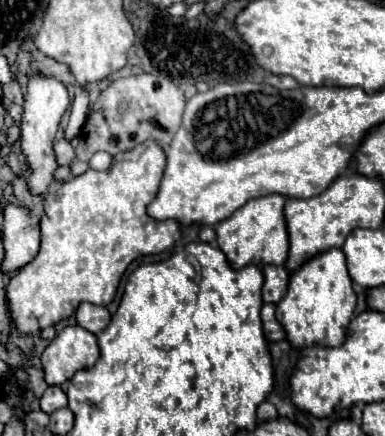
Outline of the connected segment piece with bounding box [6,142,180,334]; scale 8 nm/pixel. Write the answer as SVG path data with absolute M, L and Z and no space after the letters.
M148 142L116 154L108 170L88 170L46 194L40 250L32 262L10 276L6 286L6 314L18 334L56 326L82 302L108 306L122 274L138 256L160 254L180 238L176 222L156 222L146 214L146 206L156 198L164 166L164 152L156 142Z

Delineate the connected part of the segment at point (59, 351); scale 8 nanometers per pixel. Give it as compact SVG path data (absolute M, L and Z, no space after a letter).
M66 326L42 352L44 380L50 386L60 386L78 370L92 368L98 356L98 342L92 332L80 326Z

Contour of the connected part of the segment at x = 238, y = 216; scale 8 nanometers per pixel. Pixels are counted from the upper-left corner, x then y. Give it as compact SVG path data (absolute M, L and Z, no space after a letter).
M270 194L248 200L230 218L216 224L216 246L224 252L234 270L252 264L282 266L288 256L288 232L284 222L284 196Z

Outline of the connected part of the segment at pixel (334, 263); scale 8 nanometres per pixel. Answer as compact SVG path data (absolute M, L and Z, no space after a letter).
M332 248L310 258L300 270L290 276L288 292L276 304L276 320L282 324L292 348L308 346L340 346L346 340L346 330L356 306L356 292L346 270L346 258L340 248Z

